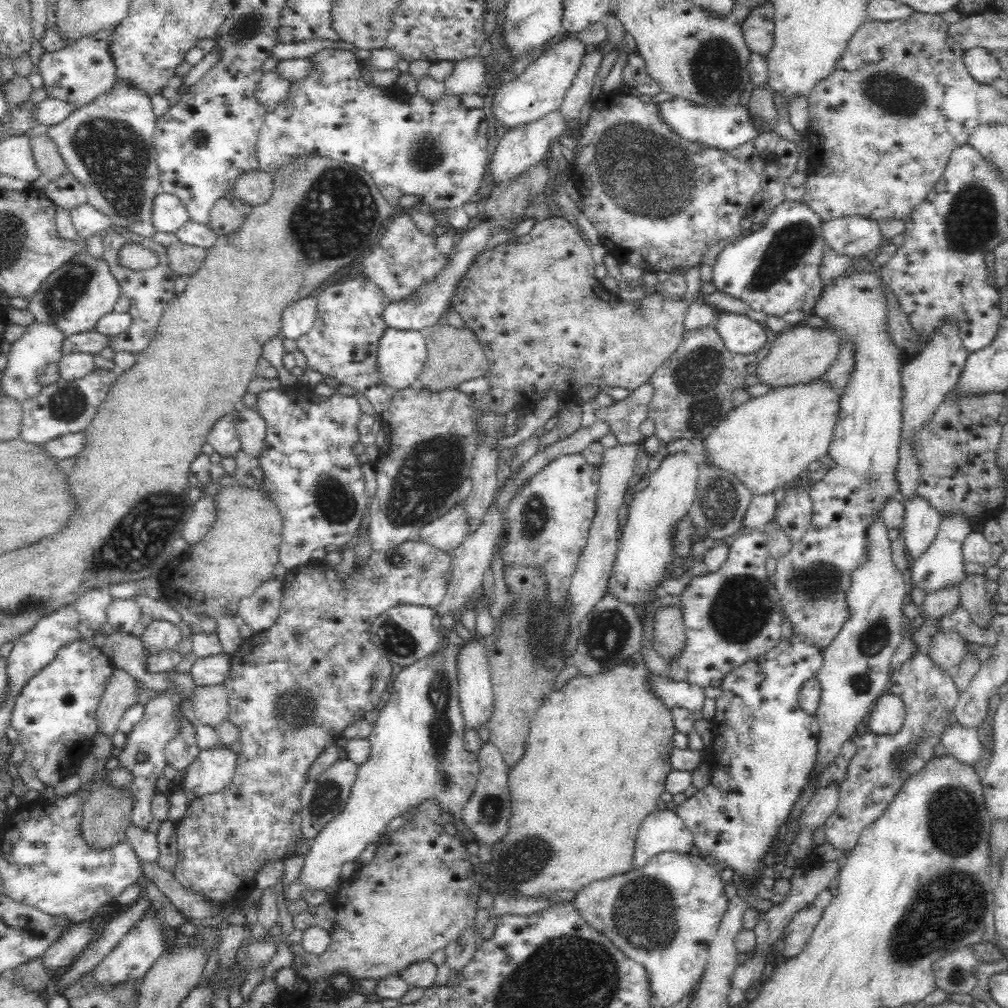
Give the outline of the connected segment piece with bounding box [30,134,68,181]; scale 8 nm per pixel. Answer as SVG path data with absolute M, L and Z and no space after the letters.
M46 134L30 138L30 143L40 175L51 181L68 172L56 145L46 137Z

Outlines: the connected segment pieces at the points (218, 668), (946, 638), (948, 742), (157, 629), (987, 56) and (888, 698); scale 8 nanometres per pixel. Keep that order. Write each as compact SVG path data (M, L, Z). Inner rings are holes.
M224 652L216 656L207 656L206 658L196 657L189 670L190 679L192 679L192 683L196 687L223 684L228 676L230 665L229 654Z
M956 630L938 632L930 644L930 657L944 669L954 671L967 651L967 640Z
M951 720L941 737L941 744L946 747L947 754L964 764L974 765L982 755L978 729L964 728Z
M153 620L139 637L147 655L168 650L176 652L182 642L181 629L164 620Z
M974 47L965 51L963 61L968 73L977 82L992 85L998 78L1006 78L999 60L982 47Z
M885 692L874 704L865 728L877 736L896 734L904 724L906 718L906 705L896 694Z

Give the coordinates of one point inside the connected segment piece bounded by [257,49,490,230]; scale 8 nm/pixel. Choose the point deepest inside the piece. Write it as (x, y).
(438, 151)

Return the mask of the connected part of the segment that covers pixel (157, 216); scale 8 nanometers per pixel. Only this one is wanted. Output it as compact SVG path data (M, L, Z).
M158 192L155 197L150 220L156 231L175 233L189 221L188 212L177 196Z

